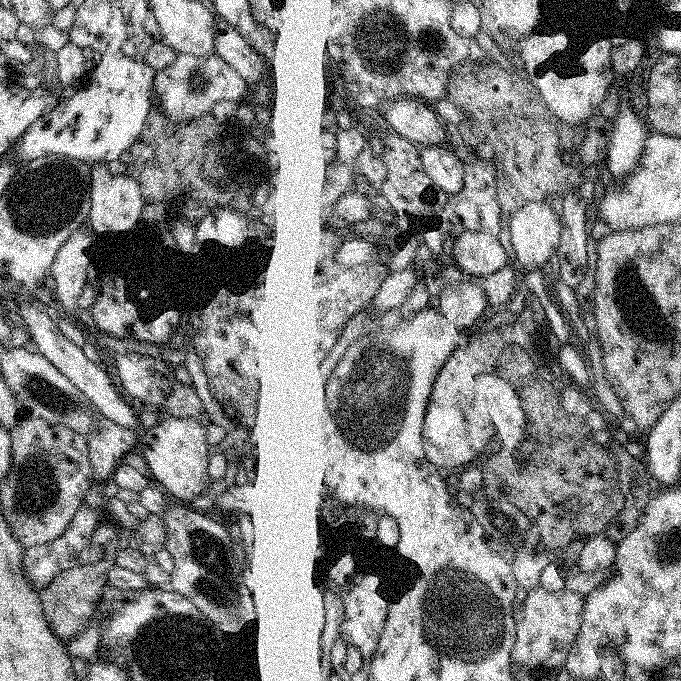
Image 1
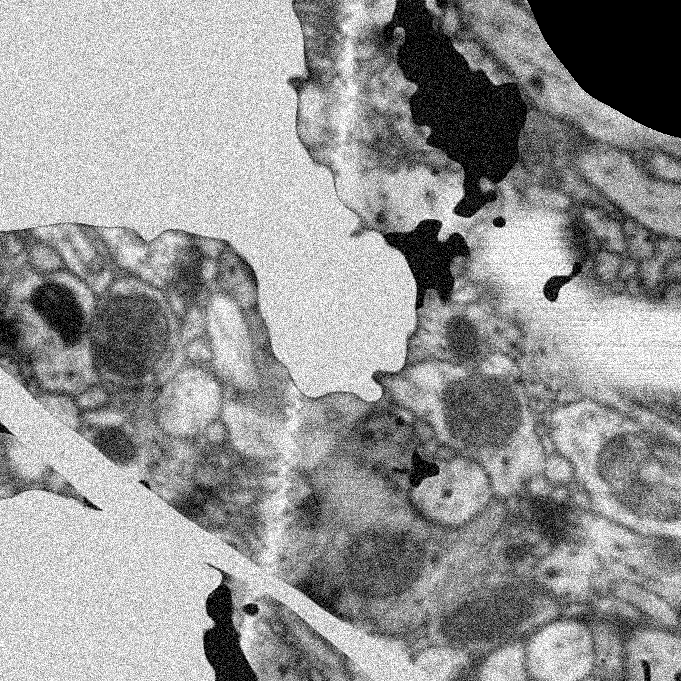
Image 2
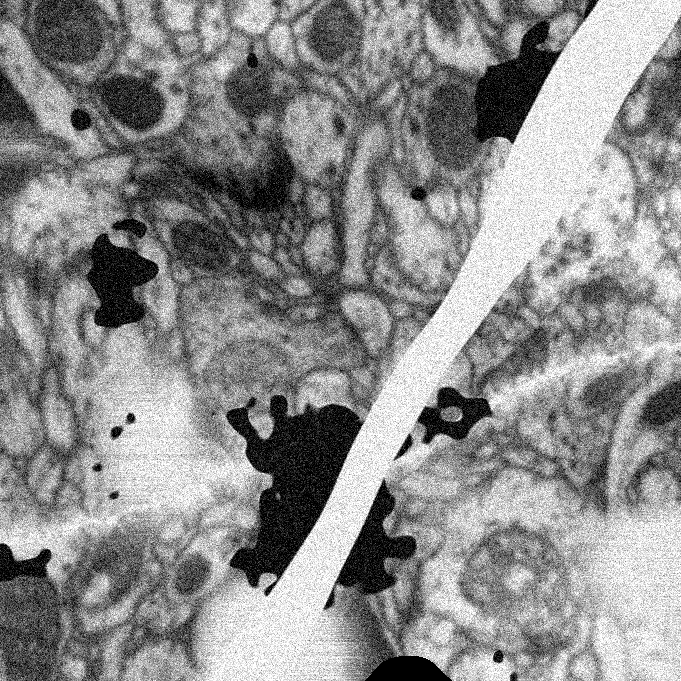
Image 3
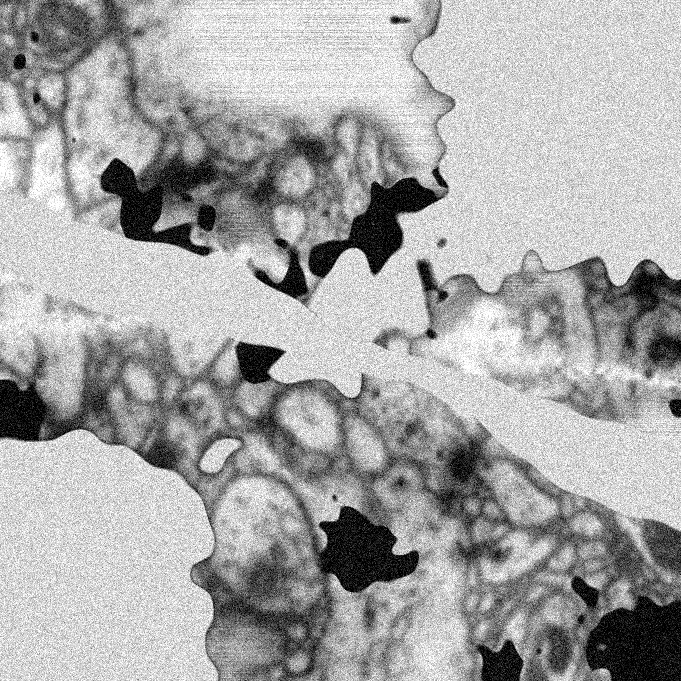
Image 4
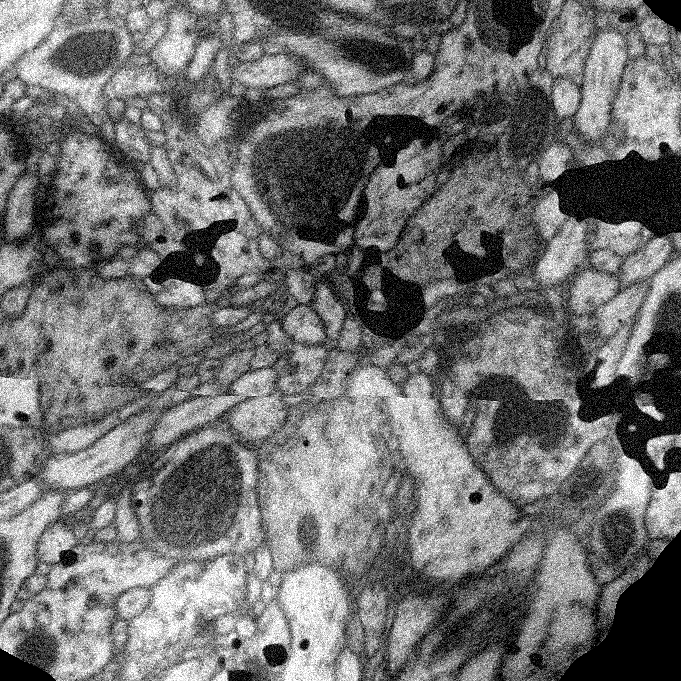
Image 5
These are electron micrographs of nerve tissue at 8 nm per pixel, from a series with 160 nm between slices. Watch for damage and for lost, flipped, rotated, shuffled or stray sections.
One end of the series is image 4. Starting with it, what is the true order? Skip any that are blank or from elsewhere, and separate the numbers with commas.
4, 1, 5, 2, 3

